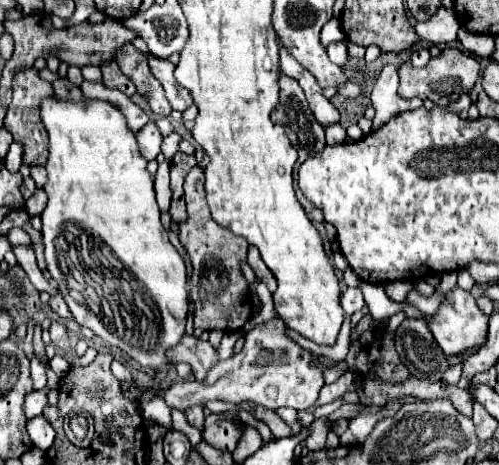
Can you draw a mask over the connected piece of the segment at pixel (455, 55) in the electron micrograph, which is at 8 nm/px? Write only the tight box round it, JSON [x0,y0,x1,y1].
[398,46,482,106]

